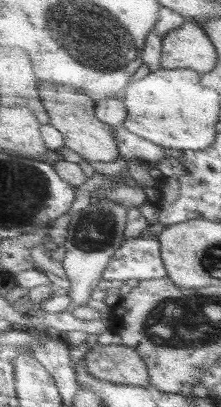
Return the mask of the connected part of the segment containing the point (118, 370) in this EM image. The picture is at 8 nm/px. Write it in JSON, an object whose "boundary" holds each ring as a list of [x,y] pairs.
{"boundary":[[[98,345],[86,355],[89,373],[107,381],[136,385],[152,389],[152,377],[148,362],[133,347]]]}

